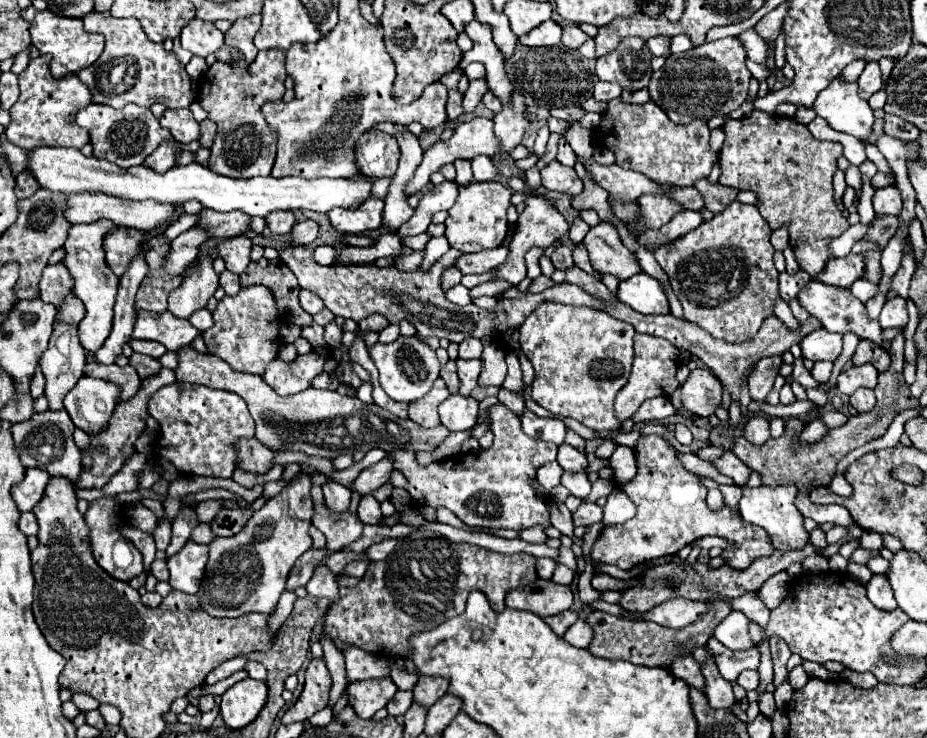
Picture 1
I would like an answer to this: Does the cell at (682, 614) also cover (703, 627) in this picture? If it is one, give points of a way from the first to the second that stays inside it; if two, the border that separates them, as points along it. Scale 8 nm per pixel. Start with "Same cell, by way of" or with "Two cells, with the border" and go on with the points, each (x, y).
Two cells, with the border (642, 618), (671, 629), (684, 628), (684, 626), (695, 622), (699, 617), (703, 616), (703, 613), (707, 612), (709, 608), (708, 602)

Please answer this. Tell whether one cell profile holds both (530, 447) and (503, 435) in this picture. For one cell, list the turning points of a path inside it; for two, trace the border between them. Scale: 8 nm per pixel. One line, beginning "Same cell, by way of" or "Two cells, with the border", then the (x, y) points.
Same cell, by way of (517, 442)

